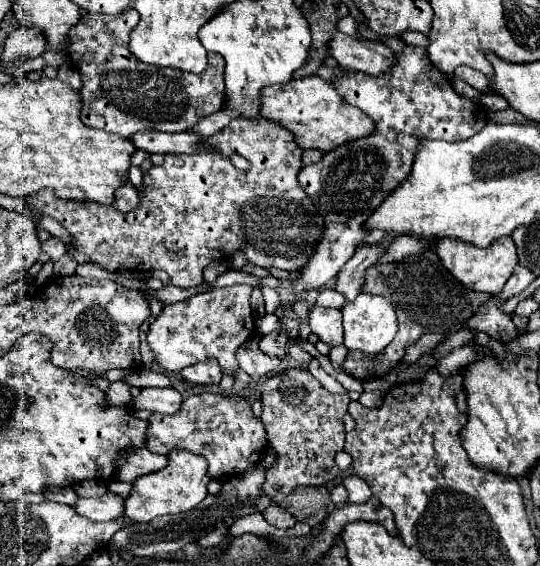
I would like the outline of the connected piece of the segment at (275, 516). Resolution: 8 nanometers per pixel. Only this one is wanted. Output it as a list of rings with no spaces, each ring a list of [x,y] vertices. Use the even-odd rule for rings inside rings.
[[[272,503],[262,514],[276,528],[291,528],[295,524],[295,518],[279,504]]]

